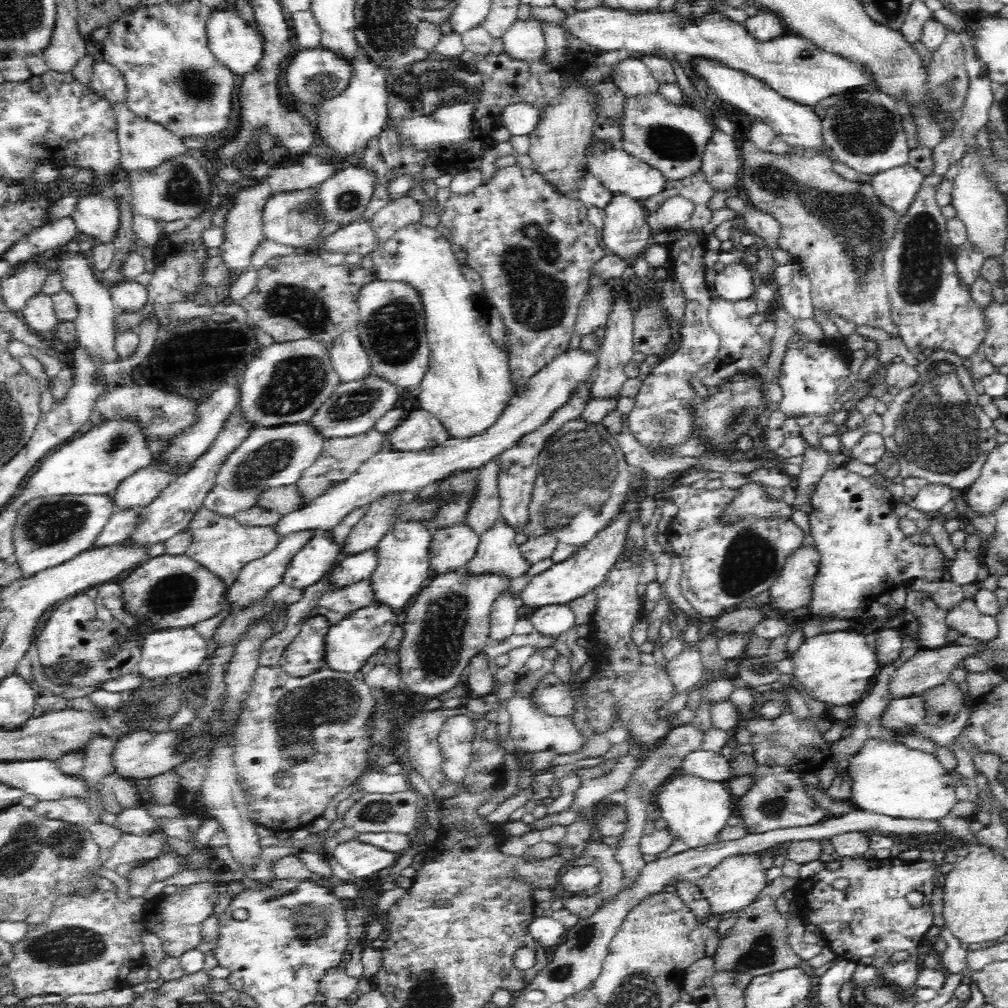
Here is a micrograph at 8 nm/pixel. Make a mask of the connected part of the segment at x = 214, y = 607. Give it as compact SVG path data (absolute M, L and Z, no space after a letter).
M184 554L159 555L136 566L121 582L123 610L134 617L141 626L152 631L183 629L208 620L220 612L224 590L220 579Z

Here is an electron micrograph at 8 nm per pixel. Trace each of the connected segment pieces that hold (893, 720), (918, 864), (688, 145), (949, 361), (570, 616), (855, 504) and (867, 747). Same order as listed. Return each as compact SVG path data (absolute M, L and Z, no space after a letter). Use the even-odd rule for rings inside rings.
M913 695L907 699L891 700L883 713L881 723L886 728L904 729L919 725L926 718L926 704L920 695Z
M822 838L819 844L822 845L819 860L824 862L825 868L811 878L805 881L801 880L801 885L794 889L796 899L800 900L799 910L805 922L814 924L820 929L822 938L826 941L827 946L834 951L836 957L851 960L856 964L882 968L883 971L878 979L889 979L902 988L914 989L922 968L921 958L916 954L916 949L922 945L926 932L933 926L930 898L932 898L932 890L934 890L934 878L938 876L936 864L922 859L904 861L896 855L889 859L877 859L875 856L869 859L864 859L863 856L844 858L836 852L832 840ZM836 878L846 878L848 886L842 888L842 890L834 888L832 884L834 884ZM914 890L922 892L924 895L922 906L919 908L910 905L906 899L906 894L914 892ZM898 950L908 951L911 953L910 958L907 961L897 963L897 965L888 965L890 956Z
M657 91L626 96L622 100L618 134L618 148L662 173L665 179L682 180L696 168L701 168L712 127L696 109L668 103Z
M952 349L928 351L927 359L920 363L920 378L914 386L901 390L885 407L884 430L881 432L887 450L901 464L899 475L902 478L926 479L929 483L943 485L950 489L970 488L982 474L984 463L989 454L998 446L998 430L994 420L977 403L972 373L963 364L964 357Z
M550 605L534 611L529 620L536 631L550 638L557 638L566 632L572 633L576 626L575 612L568 605Z
M845 466L826 469L811 500L809 516L811 535L808 543L818 553L818 574L813 584L809 610L820 619L859 619L866 608L877 602L882 594L890 594L893 588L907 586L913 578L930 580L936 576L936 566L945 562L936 545L924 547L914 544L898 527L899 517L893 510L893 502L884 498L882 489L875 488L870 480L851 472Z
M868 738L862 743L858 754L850 758L846 772L847 776L850 777L851 799L854 807L890 818L938 821L945 818L958 802L955 794L958 783L953 778L953 773L943 769L935 752L907 748L901 744L901 741L889 742L888 740Z

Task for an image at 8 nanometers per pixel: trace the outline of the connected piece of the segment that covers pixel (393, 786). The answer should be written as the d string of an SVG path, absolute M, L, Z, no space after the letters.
M377 770L360 777L355 788L361 789L364 794L396 794L414 790L404 771L390 776Z

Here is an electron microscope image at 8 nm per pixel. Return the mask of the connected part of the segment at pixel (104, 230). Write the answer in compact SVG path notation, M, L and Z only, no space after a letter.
M82 197L73 215L79 233L94 237L94 243L109 245L122 226L120 206L102 197Z

